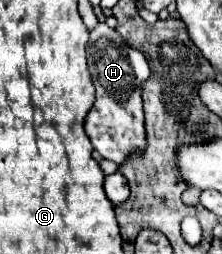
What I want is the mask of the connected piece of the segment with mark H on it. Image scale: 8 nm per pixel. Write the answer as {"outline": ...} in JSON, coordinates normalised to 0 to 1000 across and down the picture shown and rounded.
{"outline":[[[446,91],[401,146],[401,185],[392,209],[410,217],[401,232],[401,280],[419,303],[419,335],[428,335],[428,406],[410,421],[410,437],[383,461],[383,516],[419,563],[419,579],[473,618],[518,634],[527,650],[554,642],[554,626],[572,610],[590,610],[599,594],[644,594],[653,587],[653,500],[644,500],[644,421],[635,421],[635,327],[644,311],[671,303],[671,248],[653,240],[653,224],[590,193],[545,138],[527,138],[518,114],[491,114],[473,91]]]}

